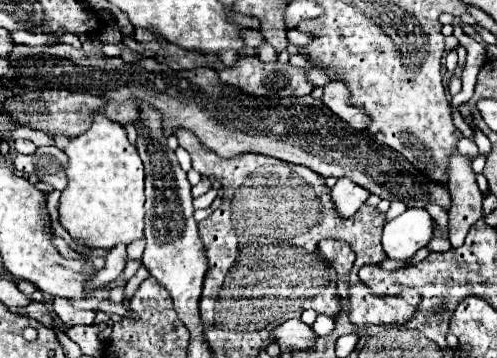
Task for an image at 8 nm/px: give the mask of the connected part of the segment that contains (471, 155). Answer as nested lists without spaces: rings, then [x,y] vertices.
[[[463,137],[463,139],[459,139],[459,153],[461,155],[465,155],[469,161],[473,161],[477,155],[479,155],[479,149],[477,149],[477,145],[471,141],[471,139],[467,139],[467,137]]]

